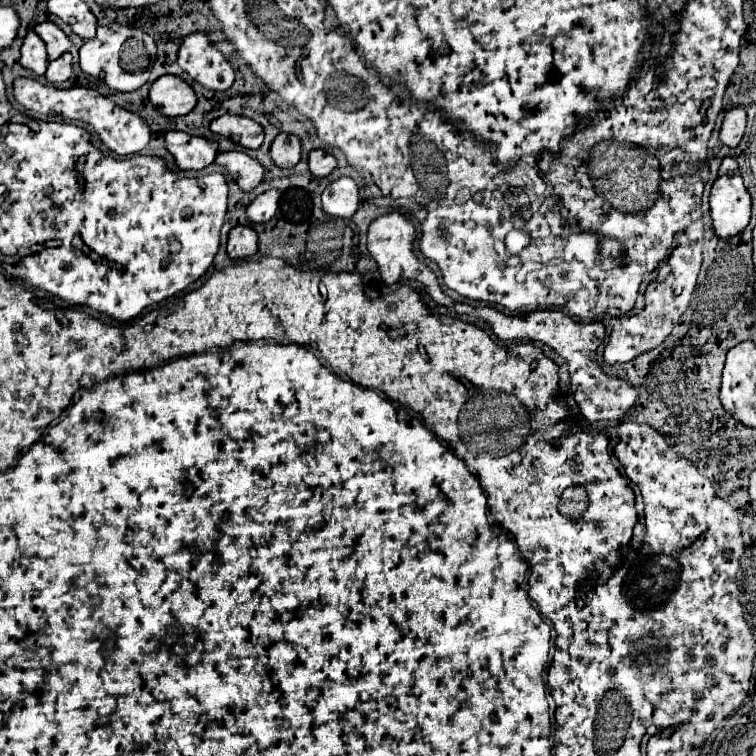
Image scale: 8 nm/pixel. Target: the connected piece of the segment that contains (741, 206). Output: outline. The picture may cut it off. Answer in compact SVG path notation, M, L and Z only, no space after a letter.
M726 157L718 171L718 179L710 193L710 215L714 231L720 239L738 235L750 221L752 199L740 175L734 157Z

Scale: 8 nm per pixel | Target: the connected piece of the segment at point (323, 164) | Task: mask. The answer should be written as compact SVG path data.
M314 149L310 153L310 159L308 159L308 165L310 165L310 171L316 175L316 177L326 177L332 173L332 169L336 167L336 157L322 151L322 149Z

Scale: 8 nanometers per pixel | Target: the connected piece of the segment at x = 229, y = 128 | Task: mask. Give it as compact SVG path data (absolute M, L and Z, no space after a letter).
M222 115L212 121L210 129L216 135L224 135L246 149L258 149L264 141L262 125L242 115Z

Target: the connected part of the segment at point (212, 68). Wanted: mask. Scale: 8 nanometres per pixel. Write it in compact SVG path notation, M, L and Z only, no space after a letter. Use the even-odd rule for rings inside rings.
M204 31L190 33L178 51L178 65L200 85L226 91L234 83L234 69Z

